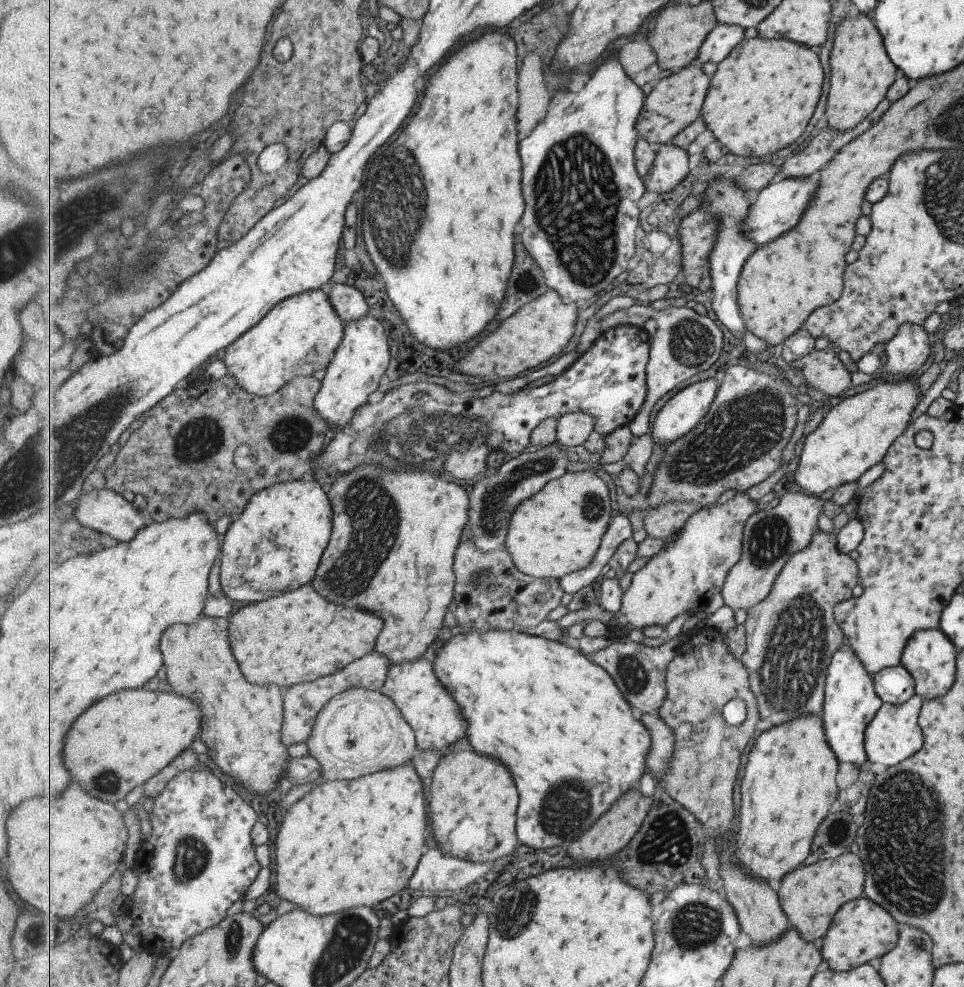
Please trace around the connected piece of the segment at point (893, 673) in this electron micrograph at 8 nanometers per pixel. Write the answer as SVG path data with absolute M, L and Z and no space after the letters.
M901 666L886 667L872 677L873 690L883 703L903 704L914 693L912 676Z

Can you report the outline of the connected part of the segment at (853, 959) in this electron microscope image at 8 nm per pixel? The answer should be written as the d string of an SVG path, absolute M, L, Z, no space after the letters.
M858 898L845 902L843 910L839 910L839 918L835 918L835 926L831 926L831 934L827 934L827 942L823 942L821 947L823 961L829 970L848 971L873 958L880 958L897 942L896 924L891 915L871 899Z

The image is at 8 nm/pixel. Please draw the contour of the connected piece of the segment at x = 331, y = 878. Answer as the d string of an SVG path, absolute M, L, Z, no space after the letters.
M405 764L357 780L332 780L309 791L284 815L277 834L276 890L283 900L317 916L355 906L373 907L410 884L427 850L428 802L425 784L414 764Z

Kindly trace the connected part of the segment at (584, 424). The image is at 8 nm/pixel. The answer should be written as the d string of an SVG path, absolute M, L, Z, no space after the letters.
M569 413L558 419L557 442L561 445L585 444L595 430L595 418L591 414Z

